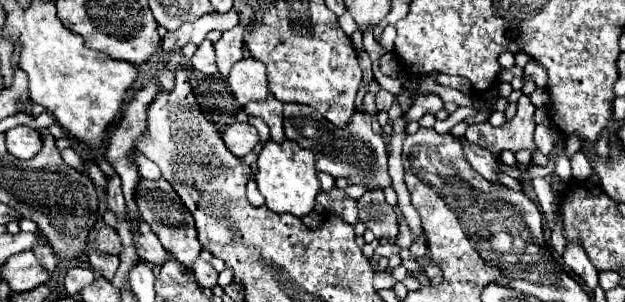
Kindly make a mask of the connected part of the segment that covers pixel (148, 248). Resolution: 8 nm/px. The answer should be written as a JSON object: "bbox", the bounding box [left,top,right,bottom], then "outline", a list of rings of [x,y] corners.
{"bbox":[133,220,167,266],"outline":[[[141,220],[141,226],[137,230],[137,234],[133,234],[133,240],[137,244],[137,254],[145,260],[151,262],[155,266],[163,266],[167,260],[167,250],[161,246],[161,242],[157,240],[157,236],[151,232],[151,228]]]}

